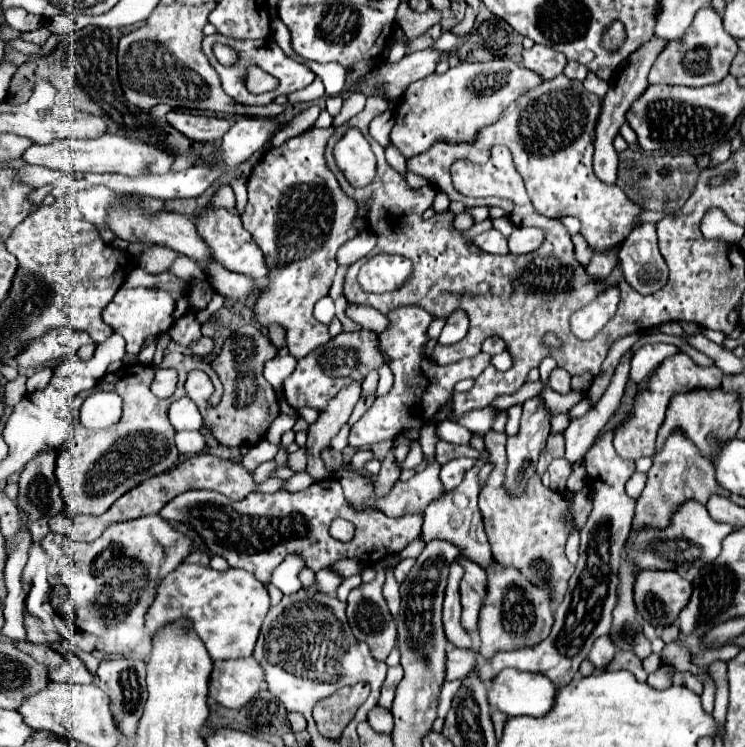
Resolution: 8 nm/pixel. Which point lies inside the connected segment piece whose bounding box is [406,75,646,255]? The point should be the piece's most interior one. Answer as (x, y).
(547, 130)

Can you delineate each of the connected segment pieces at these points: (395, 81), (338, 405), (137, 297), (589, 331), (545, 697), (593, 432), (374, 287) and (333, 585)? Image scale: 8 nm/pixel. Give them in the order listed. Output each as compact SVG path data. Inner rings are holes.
M428 47L424 51L414 51L414 53L406 55L396 65L384 63L382 67L378 67L366 75L366 83L360 87L360 91L370 93L374 87L384 87L390 101L398 99L398 97L402 97L402 93L406 91L406 87L410 83L434 73L438 61L452 53L456 53L456 49L440 51L440 49Z
M352 383L350 387L342 389L328 403L328 409L320 413L320 419L314 425L310 425L308 441L306 441L306 447L308 447L306 473L310 473L314 481L320 481L328 475L320 459L320 451L330 443L330 439L338 433L338 429L348 421L358 399L360 399L360 383Z
M124 287L106 305L106 311L102 311L102 317L118 335L126 339L126 351L138 353L148 337L166 333L182 315L188 313L188 309L190 309L188 295L180 295L178 291L166 293L164 289L156 289L156 287L134 287L134 289Z
M616 285L608 287L602 295L598 295L584 309L576 311L570 319L572 333L578 339L592 339L616 313L616 305L620 299L620 289Z
M502 669L488 687L490 707L510 715L532 715L542 717L554 703L556 685L538 673Z
M630 351L620 359L616 373L612 377L612 383L608 385L608 389L604 391L604 395L600 397L600 401L584 415L578 419L572 419L568 429L566 429L566 453L564 459L568 463L578 463L584 459L584 453L592 447L596 435L600 433L600 429L606 425L606 421L610 419L610 415L616 411L622 393L624 393L624 385L628 379L628 371L630 371Z
M380 255L372 257L362 265L362 271L358 273L358 283L364 291L380 293L378 285L386 285L386 291L392 291L400 287L412 271L412 263L402 255Z
M322 569L322 571L316 573L316 581L318 581L318 591L334 595L338 585L342 583L342 575L334 573L332 569Z

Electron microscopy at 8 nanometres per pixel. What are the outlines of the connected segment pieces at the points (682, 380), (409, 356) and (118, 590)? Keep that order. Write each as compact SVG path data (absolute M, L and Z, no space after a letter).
M676 353L672 357L668 357L666 361L662 361L662 365L650 375L648 379L648 389L644 393L636 393L630 411L626 413L626 417L614 427L614 447L618 451L620 457L624 459L640 459L644 455L654 455L654 441L656 441L656 433L660 429L660 425L664 423L664 413L666 407L670 403L670 397L674 393L684 393L696 387L718 387L722 383L724 373L718 367L702 367L698 363L694 363L686 353Z
M418 307L392 309L390 313L386 313L386 319L388 319L388 329L382 331L378 337L380 337L382 351L390 357L388 367L394 373L394 387L390 389L388 395L376 397L374 405L360 417L360 421L352 425L350 439L348 439L352 447L392 441L398 435L414 429L420 431L450 401L454 385L460 379L478 377L490 365L488 353L478 353L476 357L462 359L452 365L438 365L432 359L428 359L424 353L424 345L430 339L428 327L434 321L434 317L430 317L430 313L426 313L424 309Z
M148 515L132 521L114 523L102 533L102 537L90 543L74 543L68 541L68 537L62 537L60 533L48 533L42 539L42 549L52 559L52 575L56 575L60 583L66 587L66 595L62 595L60 589L52 589L52 599L56 599L58 611L62 615L74 613L76 627L98 637L98 651L124 657L130 655L144 637L144 615L154 601L156 579L162 581L164 575L174 571L190 555L192 545L182 533L174 531L172 525L166 523L160 515Z

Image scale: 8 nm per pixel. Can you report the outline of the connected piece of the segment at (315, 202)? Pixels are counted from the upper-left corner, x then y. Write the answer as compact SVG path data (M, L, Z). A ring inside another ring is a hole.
M314 127L276 149L268 149L248 179L248 205L246 213L242 215L244 229L254 237L254 241L266 257L266 265L270 267L270 283L260 289L260 295L254 305L254 317L262 327L270 327L272 323L282 325L286 331L288 351L296 359L302 359L316 347L328 343L328 327L314 319L312 307L318 299L322 299L328 293L332 285L336 273L338 247L354 235L358 235L358 231L352 227L352 219L356 217L356 203L340 191L334 173L326 167L324 161L324 147L332 133L334 127ZM322 265L326 265L326 273L314 273L314 269L322 269Z

